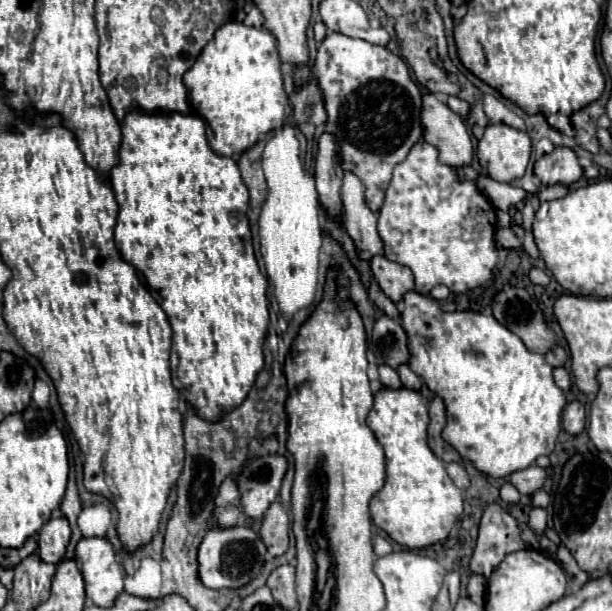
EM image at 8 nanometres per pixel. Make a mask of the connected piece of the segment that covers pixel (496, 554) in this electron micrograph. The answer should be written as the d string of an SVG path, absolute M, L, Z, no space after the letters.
M497 503L489 505L479 523L479 539L471 557L471 571L485 579L505 555L525 549L517 521Z

